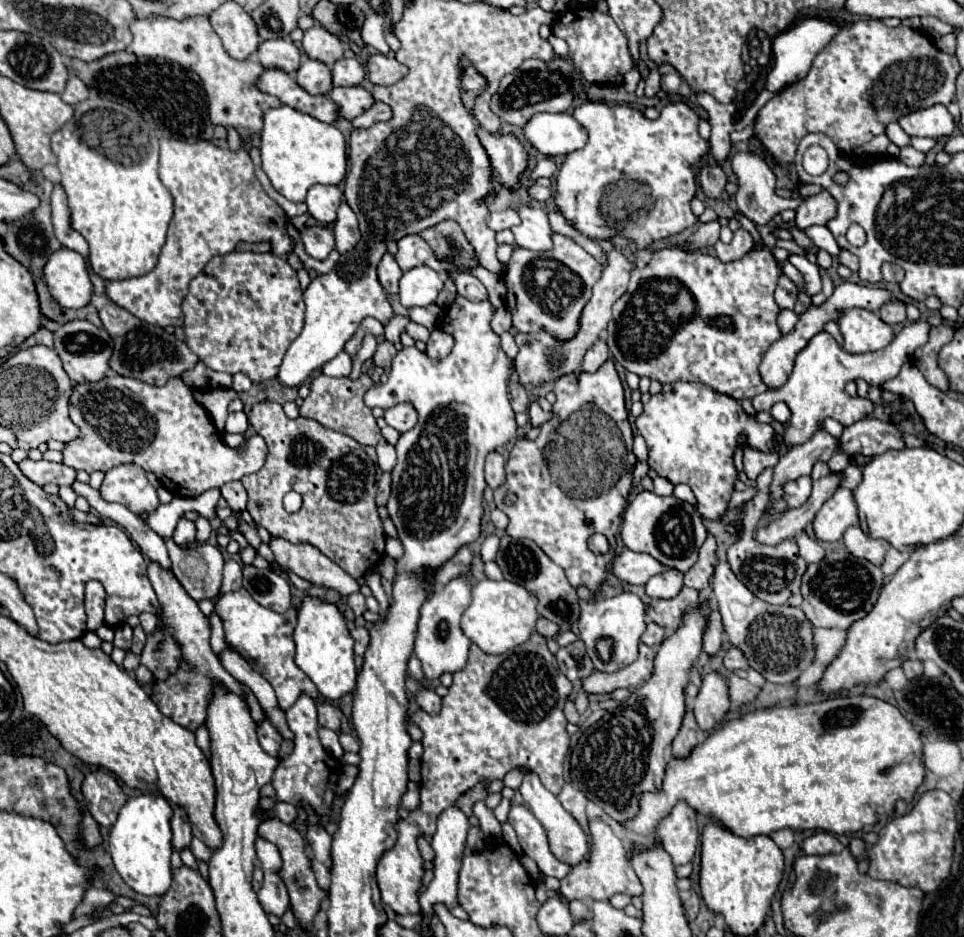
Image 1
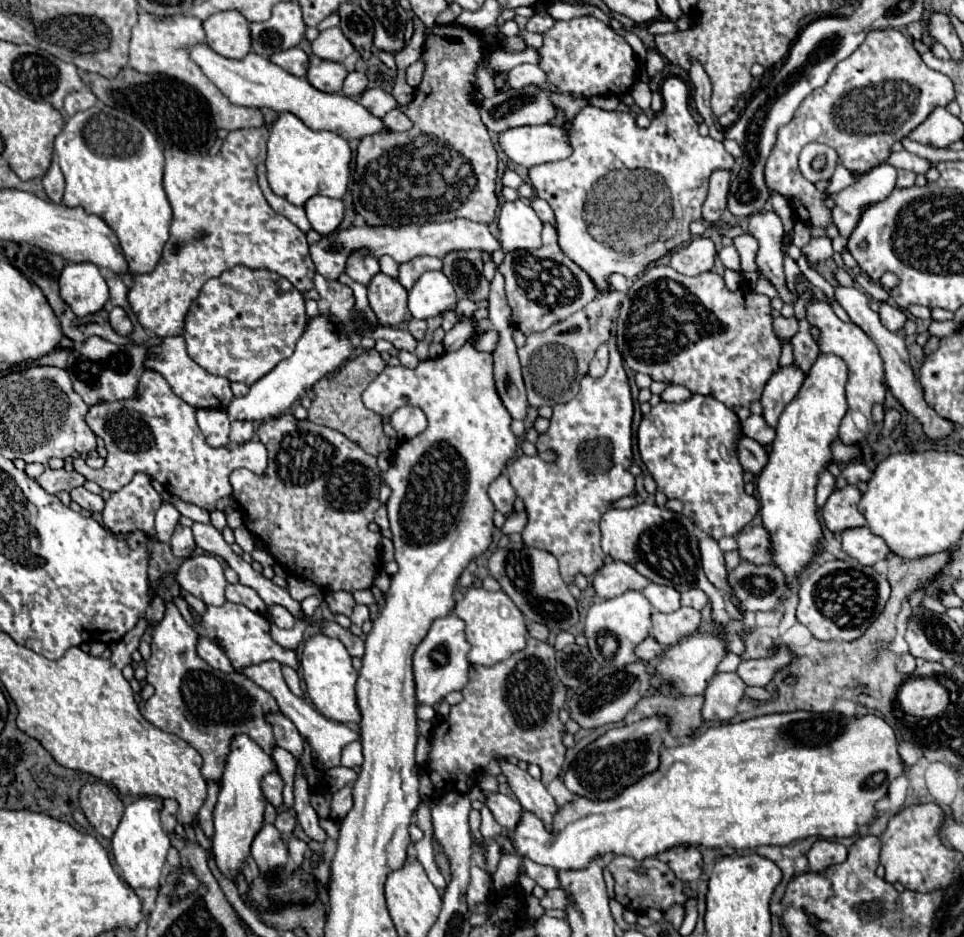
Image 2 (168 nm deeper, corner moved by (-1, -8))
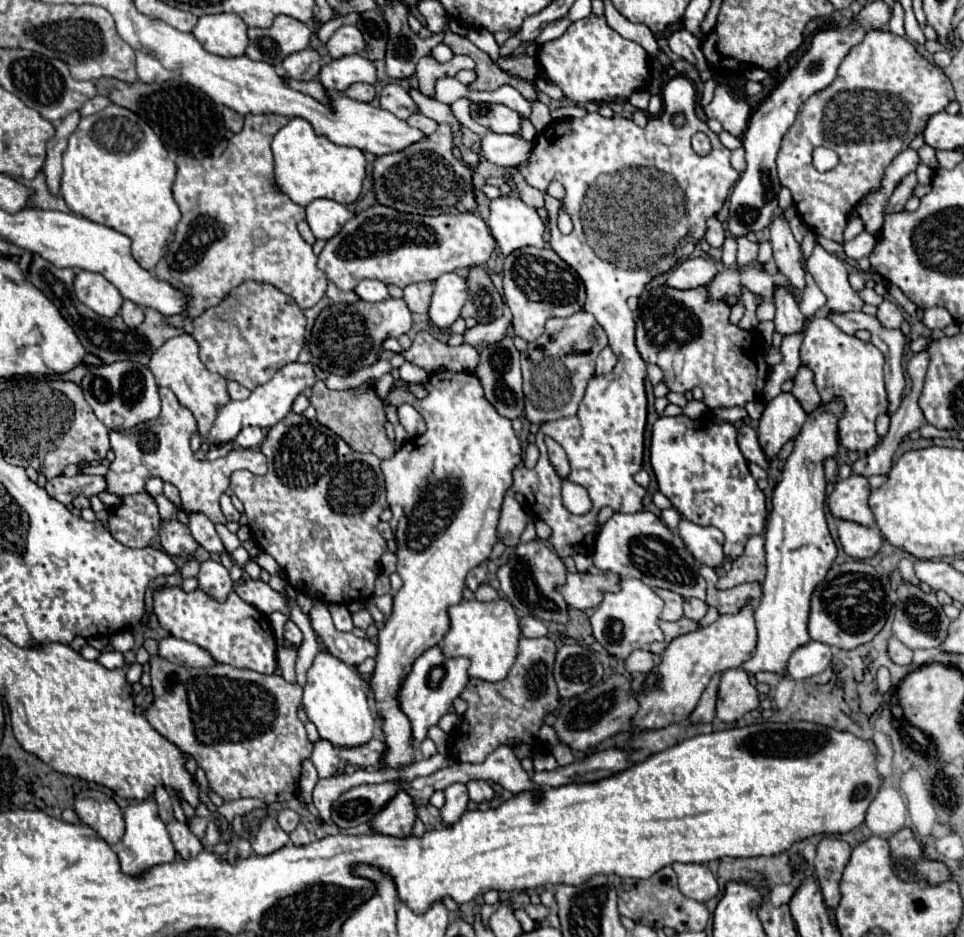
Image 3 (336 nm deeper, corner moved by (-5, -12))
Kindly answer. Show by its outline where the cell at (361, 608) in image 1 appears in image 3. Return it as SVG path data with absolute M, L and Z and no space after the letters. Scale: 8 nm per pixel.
M363 608L363 610L355 612L355 614L353 614L353 624L355 624L357 628L363 628L363 630L365 630L367 626L371 626L371 624L373 624L373 618L371 618L369 610Z

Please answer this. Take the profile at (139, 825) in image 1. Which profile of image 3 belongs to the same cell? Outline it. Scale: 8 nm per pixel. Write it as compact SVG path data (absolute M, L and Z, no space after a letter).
M145 800L133 806L127 806L125 812L125 836L119 844L119 862L121 862L121 870L129 876L141 876L145 874L145 870L151 870L157 864L165 864L165 862L173 862L175 858L175 848L173 842L167 834L165 824L161 822L159 814L157 814L157 804L153 800Z

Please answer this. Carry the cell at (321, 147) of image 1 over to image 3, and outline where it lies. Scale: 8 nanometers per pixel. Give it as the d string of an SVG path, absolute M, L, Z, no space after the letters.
M291 118L273 138L275 182L295 204L307 206L317 198L329 198L339 204L351 204L359 198L365 178L365 156L359 148L339 146L317 136L303 118Z

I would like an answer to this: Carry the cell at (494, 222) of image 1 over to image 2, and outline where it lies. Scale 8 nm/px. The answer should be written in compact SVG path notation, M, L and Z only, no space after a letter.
M453 218L447 222L425 222L425 224L403 224L399 228L393 226L369 226L369 224L359 224L351 226L347 230L339 230L335 240L329 236L323 236L317 244L311 246L311 258L315 262L315 268L325 280L337 280L347 266L347 258L353 252L367 250L369 256L379 260L381 256L391 256L397 264L411 262L417 256L435 256L443 258L449 252L455 250L485 250L485 252L495 252L501 246L499 240L489 232L487 224L479 224L467 218Z

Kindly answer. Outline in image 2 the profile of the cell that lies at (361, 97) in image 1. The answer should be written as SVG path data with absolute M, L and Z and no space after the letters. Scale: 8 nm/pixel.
M383 88L365 90L365 94L361 94L359 102L361 102L371 114L377 114L379 118L383 118L389 110L395 110L395 108L397 108L397 100L393 98L393 94L389 94L389 92L383 90Z

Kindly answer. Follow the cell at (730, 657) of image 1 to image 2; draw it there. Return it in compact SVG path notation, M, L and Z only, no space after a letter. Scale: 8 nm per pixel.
M783 646L775 656L771 658L763 658L763 660L743 660L741 666L737 668L737 674L741 676L741 680L747 686L767 686L771 682L771 678L775 676L775 672L779 672L781 668L789 666L793 660L793 652Z

